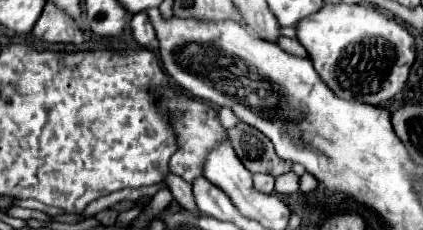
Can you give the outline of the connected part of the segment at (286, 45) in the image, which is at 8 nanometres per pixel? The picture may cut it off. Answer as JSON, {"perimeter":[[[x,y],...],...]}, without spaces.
{"perimeter":[[[283,36],[283,42],[279,42],[281,48],[293,56],[301,56],[301,58],[307,58],[307,50],[303,46],[299,46],[297,40],[291,40],[291,38],[285,38]]]}

